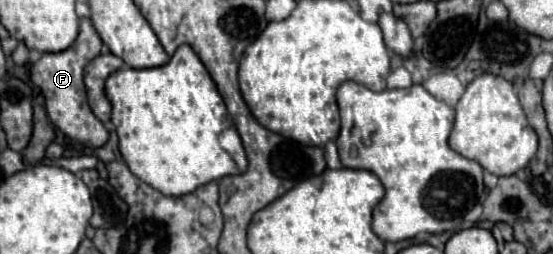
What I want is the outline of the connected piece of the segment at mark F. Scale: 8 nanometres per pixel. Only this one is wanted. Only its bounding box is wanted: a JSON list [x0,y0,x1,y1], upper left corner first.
[31,17,109,147]

